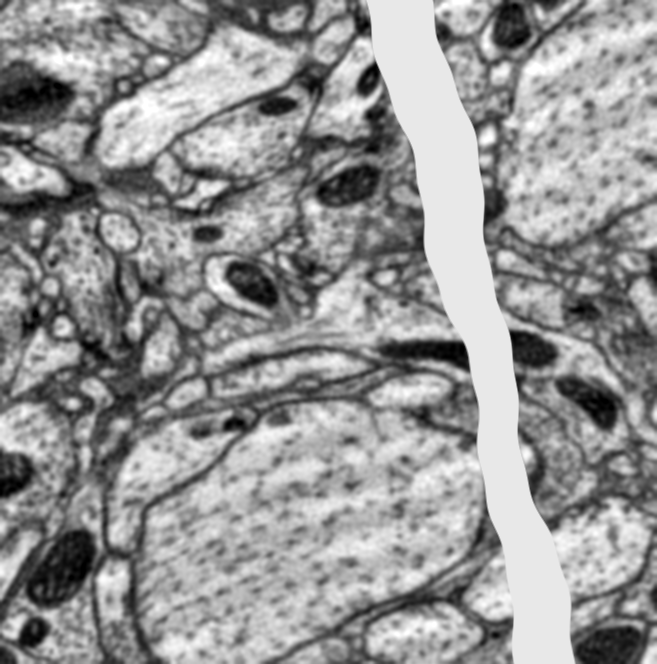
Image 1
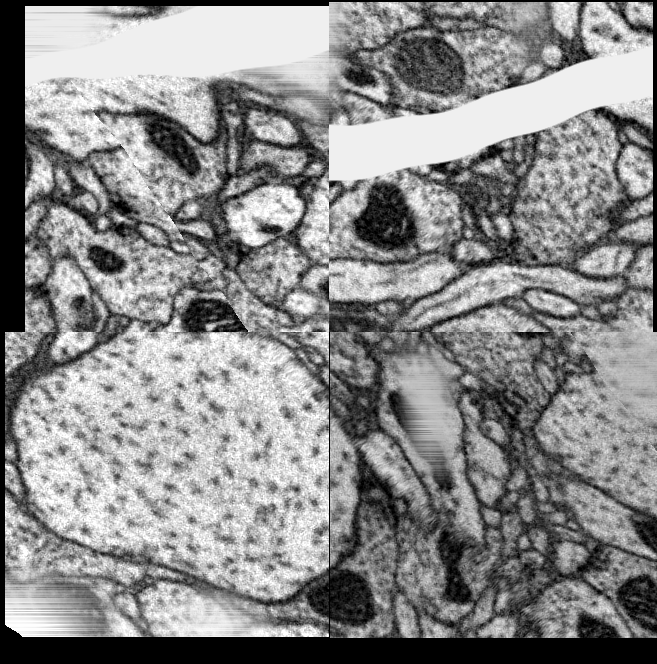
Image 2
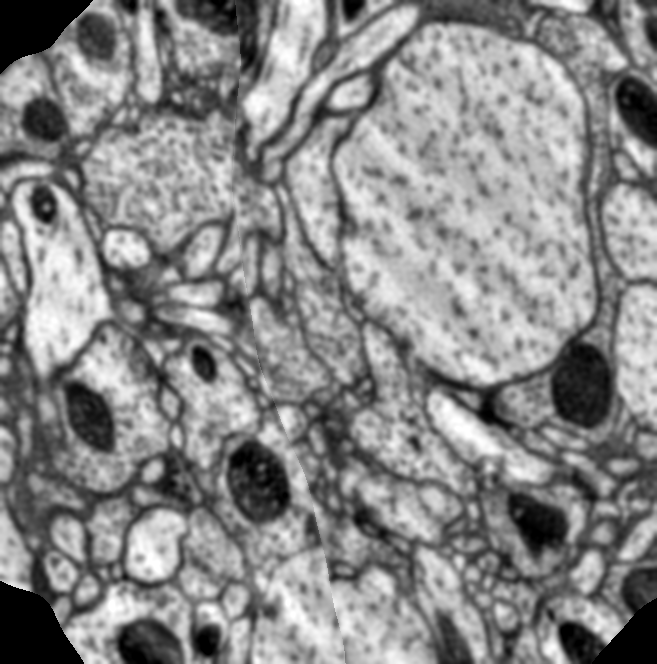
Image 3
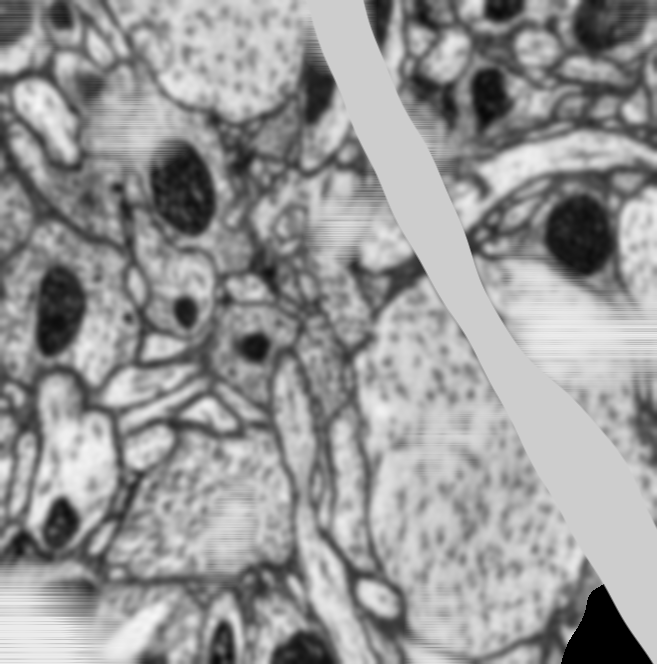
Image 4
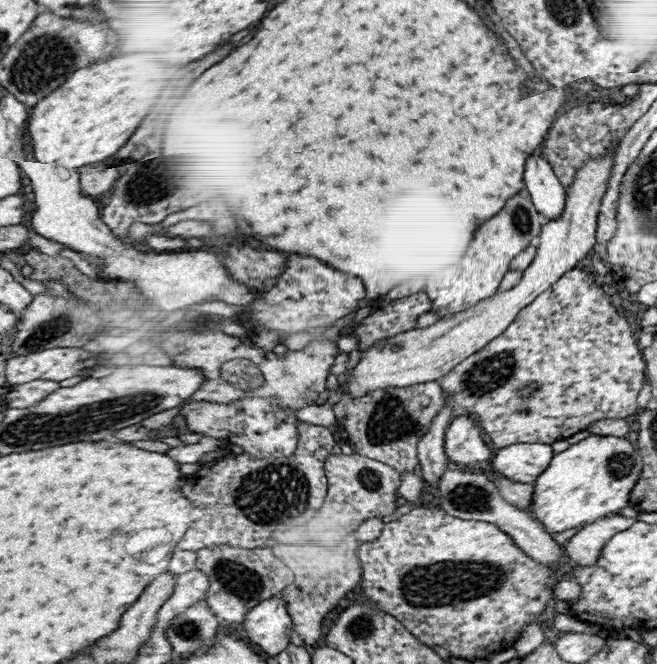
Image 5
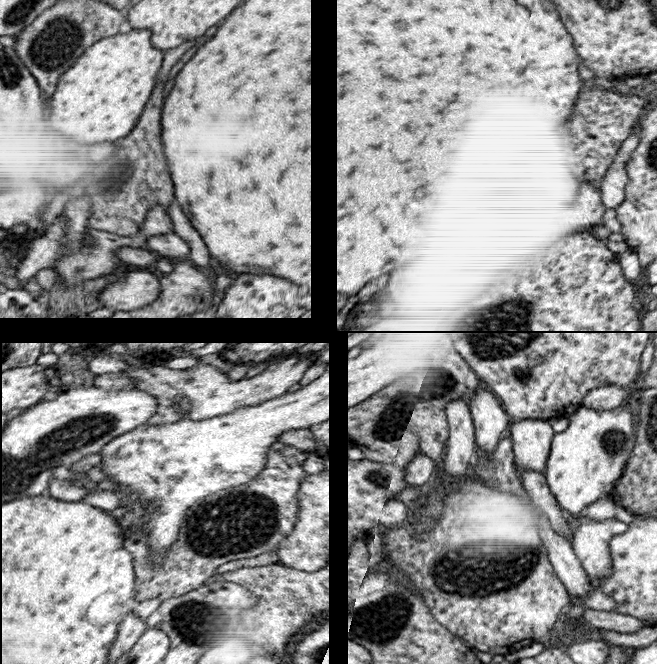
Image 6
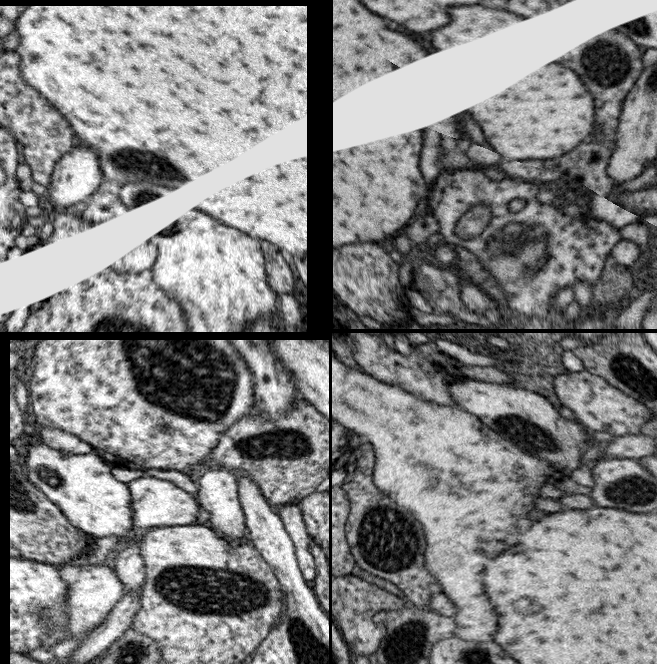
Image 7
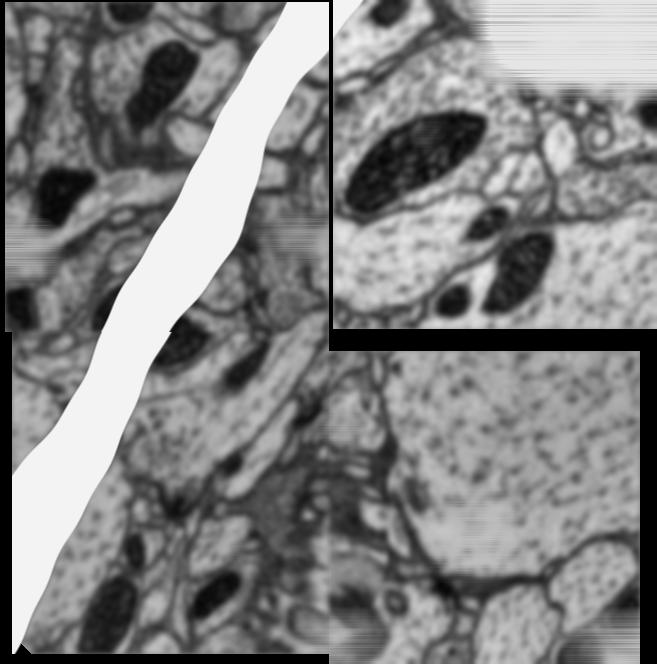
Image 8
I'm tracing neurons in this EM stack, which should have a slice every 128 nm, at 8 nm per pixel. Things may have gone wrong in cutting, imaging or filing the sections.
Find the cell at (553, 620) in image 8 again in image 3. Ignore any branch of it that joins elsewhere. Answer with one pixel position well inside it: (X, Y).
(653, 357)

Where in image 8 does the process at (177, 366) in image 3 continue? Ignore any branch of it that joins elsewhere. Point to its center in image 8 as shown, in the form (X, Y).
(223, 289)

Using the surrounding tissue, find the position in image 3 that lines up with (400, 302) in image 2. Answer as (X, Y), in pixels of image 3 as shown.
(306, 74)

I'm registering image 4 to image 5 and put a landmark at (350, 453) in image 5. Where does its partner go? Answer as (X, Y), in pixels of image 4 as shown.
(212, 296)

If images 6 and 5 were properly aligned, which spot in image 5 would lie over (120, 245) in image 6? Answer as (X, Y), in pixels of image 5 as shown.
(168, 237)

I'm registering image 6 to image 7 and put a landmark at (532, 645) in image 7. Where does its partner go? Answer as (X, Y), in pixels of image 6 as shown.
(93, 654)

